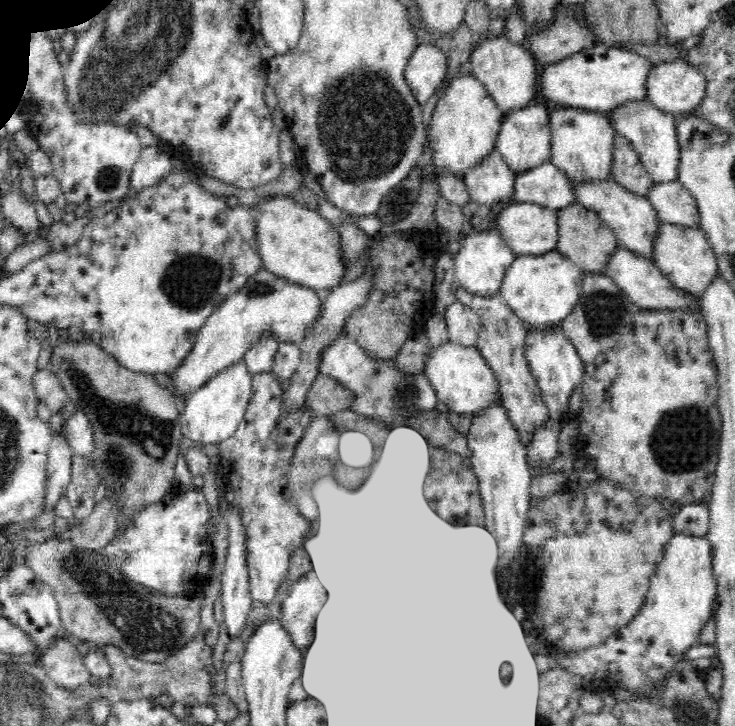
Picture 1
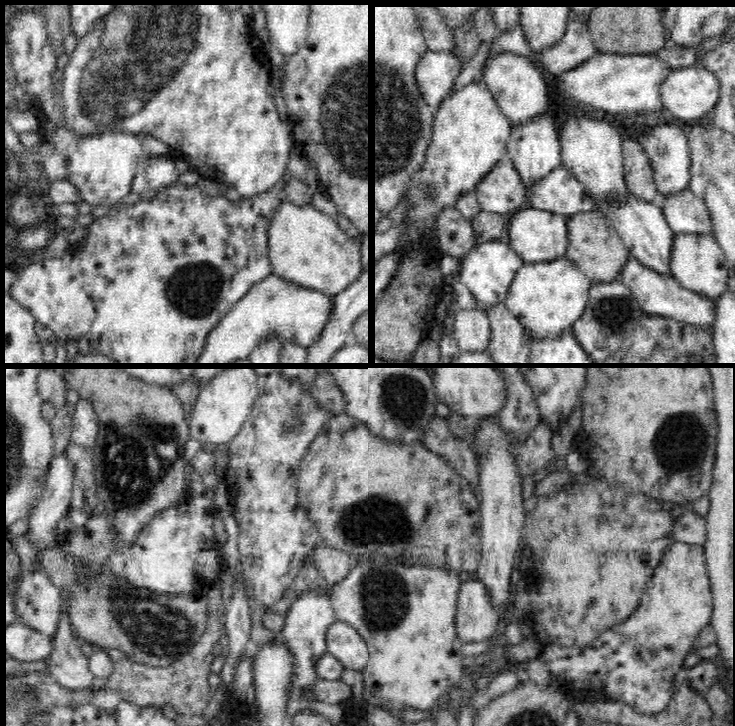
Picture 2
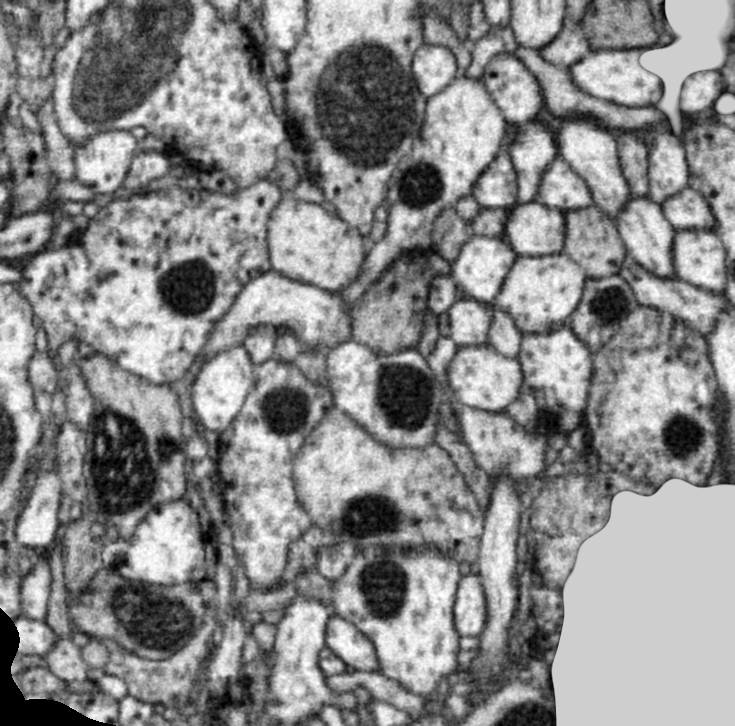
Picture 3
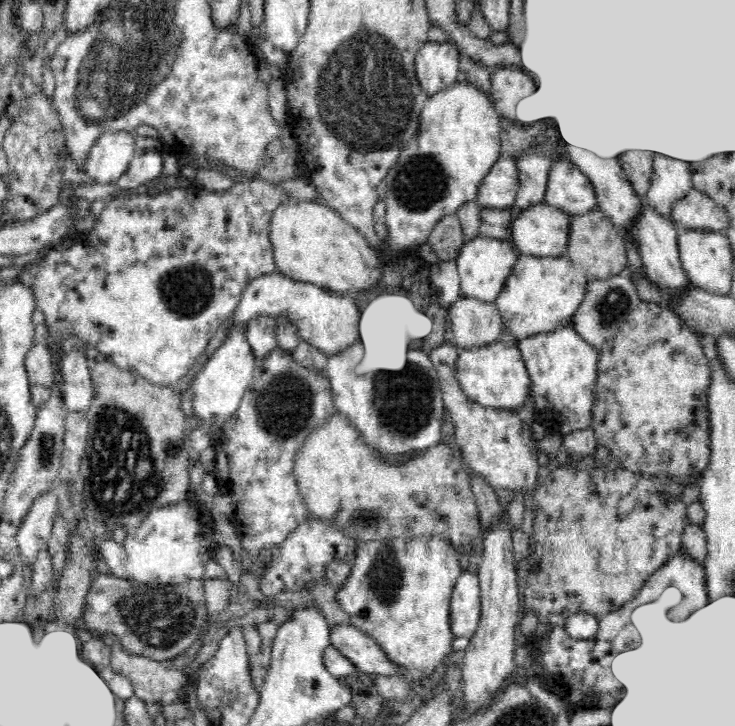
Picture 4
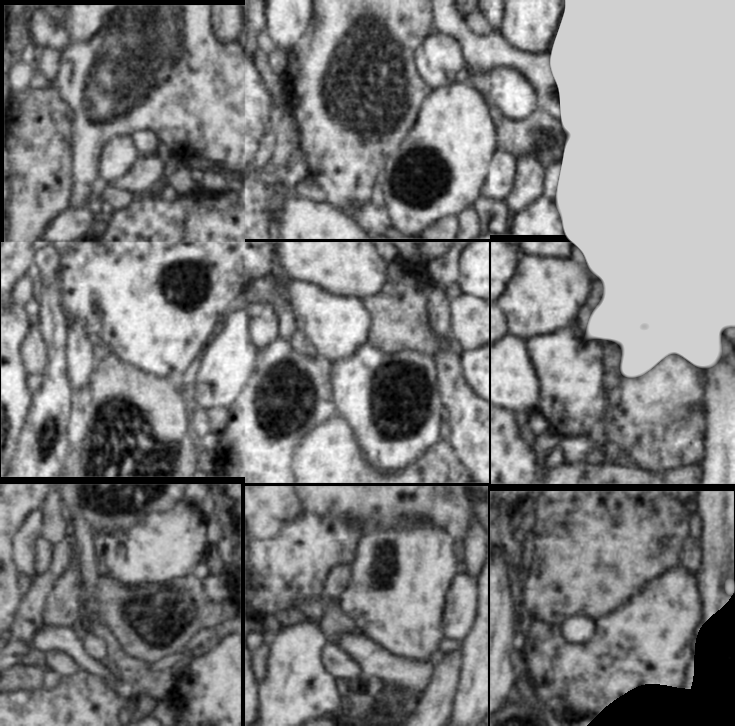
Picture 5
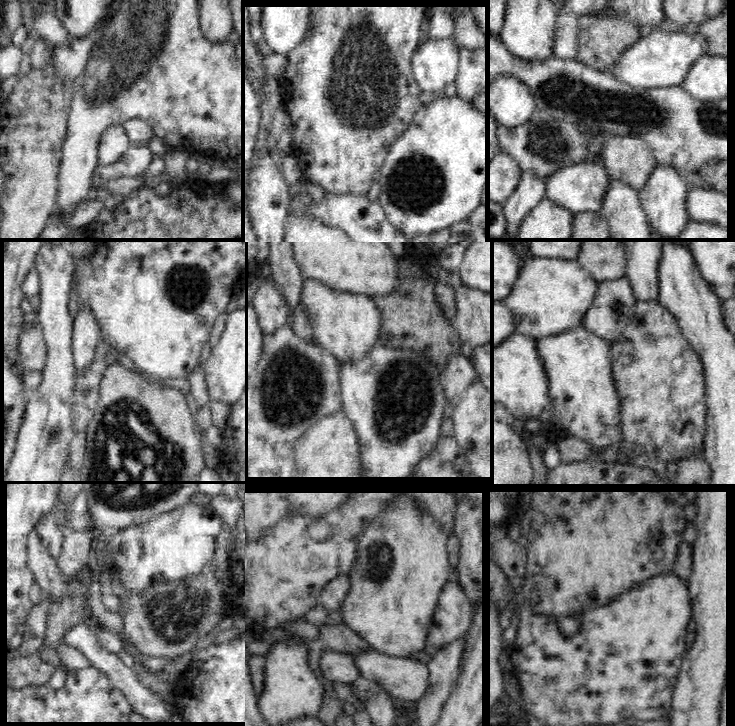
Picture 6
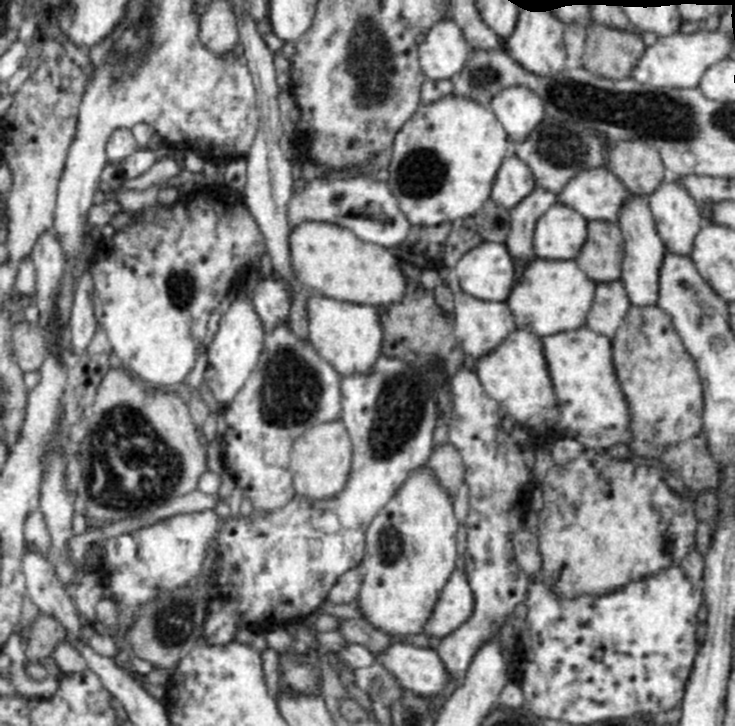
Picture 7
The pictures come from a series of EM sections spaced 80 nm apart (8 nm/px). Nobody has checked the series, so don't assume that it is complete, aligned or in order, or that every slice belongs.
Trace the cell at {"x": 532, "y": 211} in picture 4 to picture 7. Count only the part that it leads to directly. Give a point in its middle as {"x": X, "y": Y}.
{"x": 561, "y": 233}

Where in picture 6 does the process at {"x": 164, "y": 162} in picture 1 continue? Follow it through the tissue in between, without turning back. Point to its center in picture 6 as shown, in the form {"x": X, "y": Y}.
{"x": 135, "y": 162}

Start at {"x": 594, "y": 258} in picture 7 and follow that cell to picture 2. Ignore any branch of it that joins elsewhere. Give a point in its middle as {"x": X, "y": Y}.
{"x": 595, "y": 247}

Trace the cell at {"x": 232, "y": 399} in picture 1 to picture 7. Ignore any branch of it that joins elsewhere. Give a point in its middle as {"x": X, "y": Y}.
{"x": 233, "y": 355}

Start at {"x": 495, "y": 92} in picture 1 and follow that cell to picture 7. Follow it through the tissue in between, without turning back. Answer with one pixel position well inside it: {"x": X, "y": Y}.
{"x": 519, "y": 110}

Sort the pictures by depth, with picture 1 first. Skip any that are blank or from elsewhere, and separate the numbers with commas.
1, 2, 3, 4, 5, 6, 7

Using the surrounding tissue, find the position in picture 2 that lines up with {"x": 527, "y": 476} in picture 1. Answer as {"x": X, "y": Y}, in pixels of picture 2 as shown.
{"x": 525, "y": 480}

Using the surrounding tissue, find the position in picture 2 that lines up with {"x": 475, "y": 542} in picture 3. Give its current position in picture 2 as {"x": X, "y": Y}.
{"x": 473, "y": 546}

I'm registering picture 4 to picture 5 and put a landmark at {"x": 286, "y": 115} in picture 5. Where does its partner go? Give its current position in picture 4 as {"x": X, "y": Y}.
{"x": 286, "y": 118}

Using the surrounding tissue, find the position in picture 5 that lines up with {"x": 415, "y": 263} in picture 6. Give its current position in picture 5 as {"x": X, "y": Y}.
{"x": 411, "y": 268}

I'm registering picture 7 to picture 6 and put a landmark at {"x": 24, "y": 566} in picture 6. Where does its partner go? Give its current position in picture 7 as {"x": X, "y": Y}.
{"x": 17, "y": 571}

